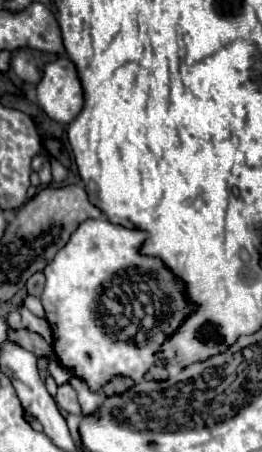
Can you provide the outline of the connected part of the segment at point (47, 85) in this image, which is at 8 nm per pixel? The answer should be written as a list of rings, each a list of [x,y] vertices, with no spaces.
[[[65,55],[49,63],[37,85],[37,101],[59,123],[71,123],[83,109],[83,87],[75,63]]]

